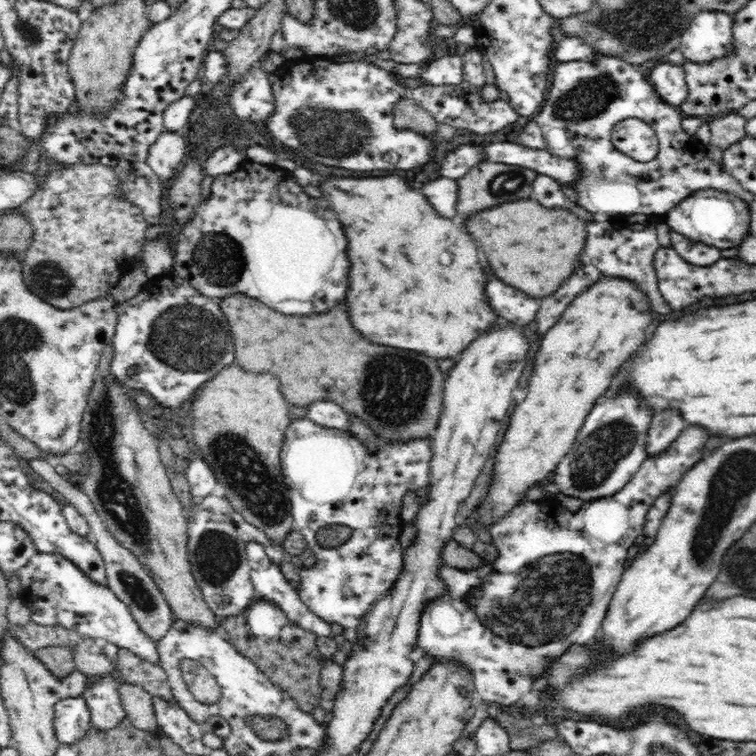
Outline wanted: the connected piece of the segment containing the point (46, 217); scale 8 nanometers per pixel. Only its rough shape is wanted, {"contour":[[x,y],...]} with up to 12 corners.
{"contour":[[66,166],[14,209],[30,291],[110,294],[147,239],[114,169]]}

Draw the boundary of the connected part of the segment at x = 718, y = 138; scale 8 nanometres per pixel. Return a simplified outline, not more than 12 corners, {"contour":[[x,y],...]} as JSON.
{"contour":[[737,112],[712,117],[711,143],[730,148],[745,138],[746,119]]}

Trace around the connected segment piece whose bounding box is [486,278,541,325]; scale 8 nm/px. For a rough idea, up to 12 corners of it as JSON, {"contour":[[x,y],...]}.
{"contour":[[490,280],[486,294],[502,319],[530,324],[541,302]]}

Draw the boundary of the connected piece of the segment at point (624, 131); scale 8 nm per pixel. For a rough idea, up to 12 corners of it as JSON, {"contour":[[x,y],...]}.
{"contour":[[638,118],[621,120],[611,141],[632,160],[658,154],[658,137]]}

